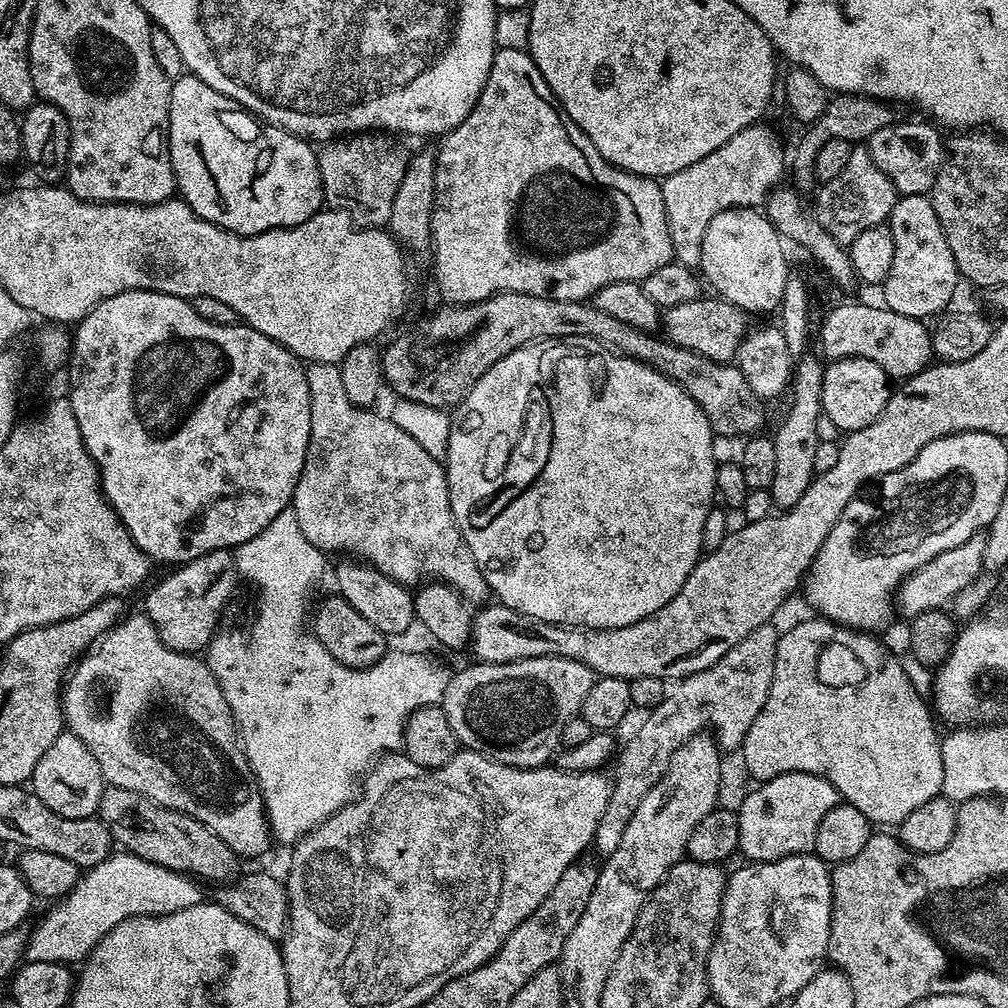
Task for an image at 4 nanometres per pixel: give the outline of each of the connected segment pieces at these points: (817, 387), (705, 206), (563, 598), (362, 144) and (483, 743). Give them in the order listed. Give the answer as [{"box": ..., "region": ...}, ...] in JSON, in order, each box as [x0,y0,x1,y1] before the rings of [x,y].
[{"box":[770,354,825,510],"region":[[[812,354],[805,355],[795,363],[790,381],[792,405],[789,406],[788,414],[772,436],[775,469],[774,482],[770,491],[773,505],[780,510],[795,508],[798,498],[802,498],[802,494],[806,494],[812,477],[816,475],[814,454],[818,451],[821,442],[818,438],[818,418],[822,415],[820,395],[822,394],[825,365],[815,355],[813,356]]]},{"box":[660,126,786,269],"region":[[[761,126],[744,128],[730,142],[718,146],[714,154],[706,154],[694,162],[694,166],[686,166],[686,170],[678,170],[678,174],[670,174],[663,177],[660,189],[662,190],[662,202],[666,206],[666,218],[672,254],[677,264],[685,264],[687,268],[695,269],[702,262],[702,238],[706,238],[706,226],[710,226],[710,218],[714,214],[722,214],[731,208],[755,208],[759,209],[767,200],[769,192],[781,183],[780,175],[786,172],[786,152],[780,149],[780,144]]]},{"box":[446,343,718,628],"region":[[[536,343],[522,346],[521,350],[524,356],[518,356],[518,362],[513,352],[494,362],[494,366],[474,382],[472,389],[451,413],[446,471],[450,506],[453,507],[458,530],[470,546],[470,554],[474,554],[474,560],[478,562],[478,570],[482,570],[486,578],[489,593],[506,607],[530,618],[555,624],[587,628],[630,626],[662,610],[662,606],[682,590],[682,582],[690,578],[690,570],[694,570],[700,561],[703,526],[708,512],[714,507],[716,496],[718,459],[712,453],[712,427],[704,411],[684,388],[641,360],[603,348],[597,364],[580,364],[580,356],[564,356],[564,348],[558,348],[556,358],[544,364],[540,354],[542,348],[538,350]]]},{"box":[318,130,410,225],"region":[[[365,130],[327,141],[318,152],[324,204],[329,209],[348,213],[357,225],[387,225],[394,210],[394,194],[410,159],[403,142],[384,130]]]},{"box":[442,656,594,768],"region":[[[557,656],[526,658],[509,664],[472,662],[469,668],[449,675],[442,707],[457,741],[467,751],[480,752],[499,764],[515,768],[539,768],[555,757],[561,747],[562,726],[579,713],[586,694],[590,694],[593,679],[594,674],[582,662]]]}]

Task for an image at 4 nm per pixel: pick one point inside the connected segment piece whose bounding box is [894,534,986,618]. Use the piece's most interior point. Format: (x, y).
(936, 583)

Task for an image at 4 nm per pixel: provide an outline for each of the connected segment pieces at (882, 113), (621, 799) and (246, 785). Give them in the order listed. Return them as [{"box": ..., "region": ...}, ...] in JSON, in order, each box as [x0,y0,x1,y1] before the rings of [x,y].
[{"box":[790,94,894,194],"region":[[[863,94],[833,95],[825,106],[825,112],[803,129],[805,132],[801,134],[800,141],[796,144],[796,153],[793,156],[791,153],[790,176],[792,172],[793,180],[791,183],[801,193],[808,194],[808,191],[811,193],[818,184],[814,174],[814,158],[818,158],[818,150],[822,150],[822,146],[826,146],[826,142],[830,142],[834,138],[852,140],[854,136],[852,132],[867,134],[874,130],[882,130],[882,126],[890,126],[894,122],[891,107],[893,107],[891,103],[877,100],[874,96]]]},{"box":[594,622,780,854],"region":[[[769,622],[758,626],[758,630],[746,634],[738,646],[722,654],[714,666],[683,677],[673,687],[677,688],[673,692],[671,689],[663,702],[645,715],[648,717],[629,738],[628,745],[619,749],[620,762],[616,766],[616,780],[614,776],[610,802],[606,802],[606,814],[602,814],[602,822],[598,822],[594,841],[594,848],[601,854],[618,850],[626,822],[630,822],[634,810],[638,810],[638,802],[650,794],[662,774],[666,774],[666,766],[670,766],[674,752],[692,736],[699,736],[708,730],[706,728],[712,727],[716,731],[714,740],[721,749],[739,749],[743,745],[746,730],[754,726],[754,718],[758,718],[762,706],[766,706],[770,682],[774,682],[774,658],[780,641],[780,632],[774,625],[775,623]]]},{"box":[62,615,270,858],"region":[[[125,615],[119,623],[113,625],[109,632],[104,633],[95,644],[88,648],[67,673],[66,683],[62,688],[62,707],[67,731],[82,738],[82,742],[86,742],[86,750],[90,750],[90,754],[94,754],[94,758],[98,758],[98,766],[102,770],[105,781],[111,787],[134,790],[164,808],[185,812],[187,816],[192,816],[210,830],[214,830],[214,834],[218,834],[218,838],[222,838],[222,842],[226,842],[226,846],[230,846],[230,850],[234,850],[241,858],[262,855],[268,848],[268,840],[270,841],[268,815],[264,811],[264,799],[260,793],[260,787],[256,785],[252,768],[248,764],[241,745],[236,719],[222,694],[222,686],[218,686],[214,674],[199,655],[174,650],[162,640],[154,622],[150,622],[148,615],[139,615]]]}]

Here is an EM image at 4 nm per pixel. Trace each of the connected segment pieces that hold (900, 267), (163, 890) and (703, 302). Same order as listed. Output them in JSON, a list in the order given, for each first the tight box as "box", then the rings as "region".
[{"box":[882,195,958,320],"region":[[[927,195],[900,196],[886,223],[894,234],[894,263],[882,285],[883,307],[915,320],[943,313],[956,292],[958,273],[950,242],[946,242],[946,234],[942,234],[931,199]]]},{"box":[26,850,201,966],"region":[[[120,850],[115,854],[109,854],[102,862],[98,862],[98,866],[87,869],[82,879],[74,886],[74,890],[70,890],[67,896],[55,901],[49,907],[52,909],[41,918],[40,925],[34,930],[31,929],[26,949],[27,959],[69,966],[75,965],[75,960],[83,962],[92,955],[98,942],[107,932],[114,930],[114,926],[130,919],[131,916],[169,916],[171,912],[186,910],[190,906],[201,903],[199,887],[201,888],[201,885],[195,879],[146,862],[132,855],[131,852]]]},{"box":[662,299,746,364],"region":[[[711,299],[691,300],[663,309],[662,332],[664,330],[663,335],[669,343],[676,344],[679,348],[688,348],[689,351],[697,352],[714,362],[727,364],[735,361],[737,346],[746,334],[746,313],[744,309],[735,308],[727,300]]]}]

